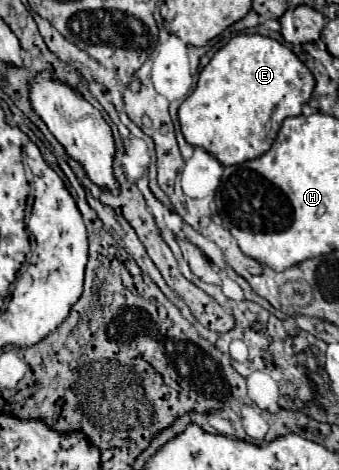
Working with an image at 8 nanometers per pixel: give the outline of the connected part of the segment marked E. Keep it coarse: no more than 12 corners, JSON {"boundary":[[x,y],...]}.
{"boundary":[[235,35],[177,115],[221,165],[267,153],[313,73],[279,41]]}

